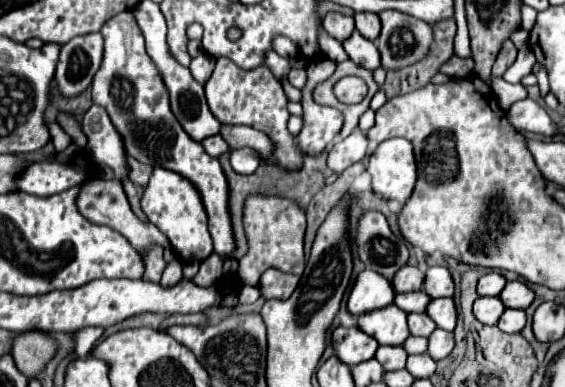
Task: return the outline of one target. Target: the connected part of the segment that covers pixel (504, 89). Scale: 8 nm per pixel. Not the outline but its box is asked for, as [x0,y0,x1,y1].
[490,78,526,110]

